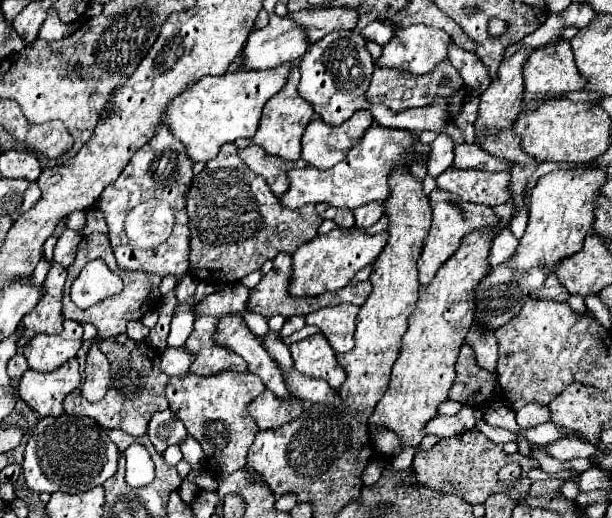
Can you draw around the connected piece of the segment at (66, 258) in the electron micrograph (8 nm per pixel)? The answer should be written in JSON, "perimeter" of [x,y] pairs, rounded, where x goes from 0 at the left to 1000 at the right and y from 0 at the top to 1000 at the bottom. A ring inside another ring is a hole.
{"perimeter":[[[106,442],[103,454],[93,465],[87,504],[96,508],[96,512],[103,512],[103,515],[113,515],[123,504],[123,485],[126,485],[126,473],[129,473],[132,461],[136,461],[132,450],[126,450],[119,442]]]}

